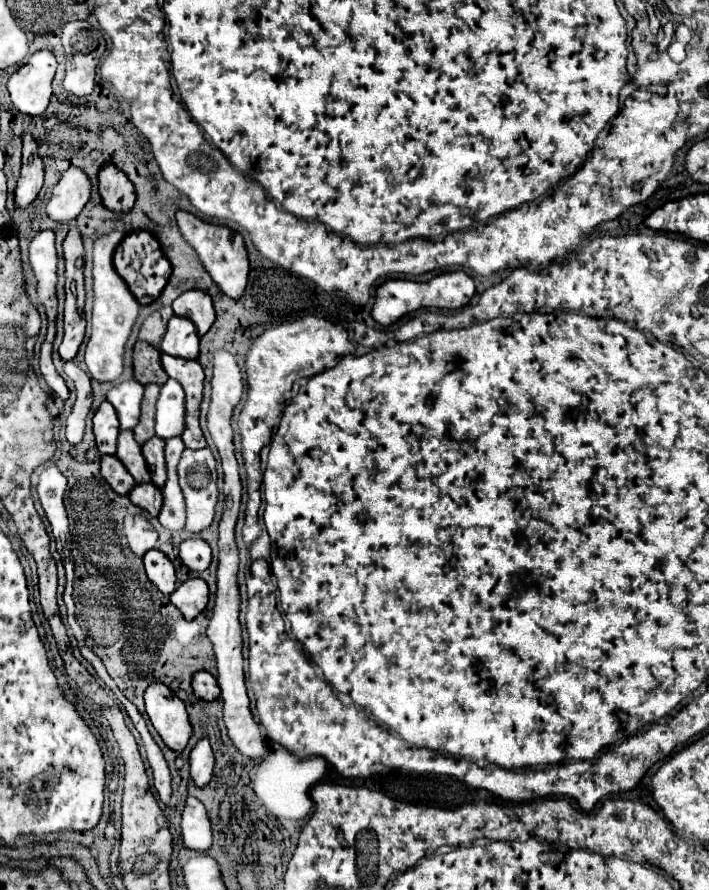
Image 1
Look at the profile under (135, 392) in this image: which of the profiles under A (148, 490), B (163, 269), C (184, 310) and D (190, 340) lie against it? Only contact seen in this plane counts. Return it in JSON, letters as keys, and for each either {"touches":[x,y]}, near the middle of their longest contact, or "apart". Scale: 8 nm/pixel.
{"A":"apart","B":"apart","C":"apart","D":"apart"}

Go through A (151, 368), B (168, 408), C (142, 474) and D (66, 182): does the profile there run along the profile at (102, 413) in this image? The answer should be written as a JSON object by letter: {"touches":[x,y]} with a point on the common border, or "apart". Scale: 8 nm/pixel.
{"A":"apart","B":"apart","C":{"touches":[116,441]},"D":"apart"}

